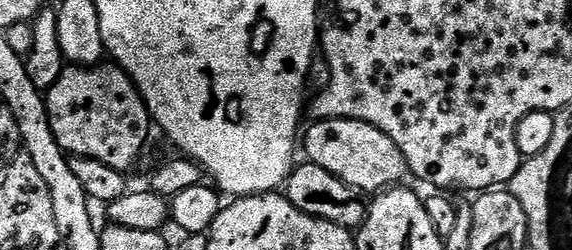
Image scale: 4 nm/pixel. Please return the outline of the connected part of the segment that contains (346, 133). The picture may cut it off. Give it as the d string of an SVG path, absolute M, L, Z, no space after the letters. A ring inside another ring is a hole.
M320 119L310 125L312 127L308 131L306 128L301 139L302 154L303 151L307 154L304 155L306 162L329 169L333 177L345 181L356 191L382 193L408 178L407 162L401 157L401 149L397 149L381 129L356 119Z

